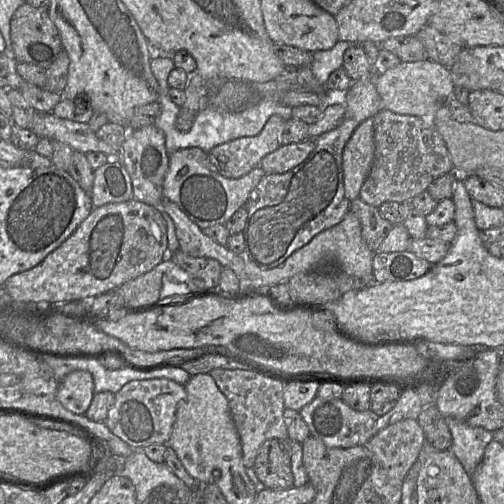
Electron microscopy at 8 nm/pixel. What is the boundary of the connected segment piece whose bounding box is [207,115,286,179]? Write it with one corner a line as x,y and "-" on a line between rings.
271,116
261,132
253,137
242,137
223,143
207,153
210,169
226,178
240,178
255,167
259,167
261,160
269,153
278,149
281,144
281,134
286,120
280,116

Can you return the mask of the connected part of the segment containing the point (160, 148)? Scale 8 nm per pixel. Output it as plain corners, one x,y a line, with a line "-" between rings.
154,124
130,130
120,148
120,162
130,175
133,187
133,199
154,207
160,207
164,199
162,186
169,167
169,154
165,137

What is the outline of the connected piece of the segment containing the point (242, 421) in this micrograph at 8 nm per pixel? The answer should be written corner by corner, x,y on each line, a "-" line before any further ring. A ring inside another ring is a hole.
215,368
209,372
229,403
229,409
238,431
243,463
252,468
261,444
267,439
287,439
288,432
283,419
284,384
251,370

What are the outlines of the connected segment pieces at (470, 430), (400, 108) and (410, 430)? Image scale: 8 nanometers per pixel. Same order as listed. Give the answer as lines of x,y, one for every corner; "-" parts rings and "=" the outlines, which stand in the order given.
445,417
452,435
450,451
471,475
482,461
485,447
493,439
493,433
483,427
471,426
464,421
=
432,60
401,62
397,66
378,72
375,77
377,92
383,109
401,115
410,115
433,121
442,105
453,97
454,83
449,69
=
407,418
380,430
370,438
366,446
385,470
390,483
402,485
411,466
417,460
425,440
424,431
417,419

